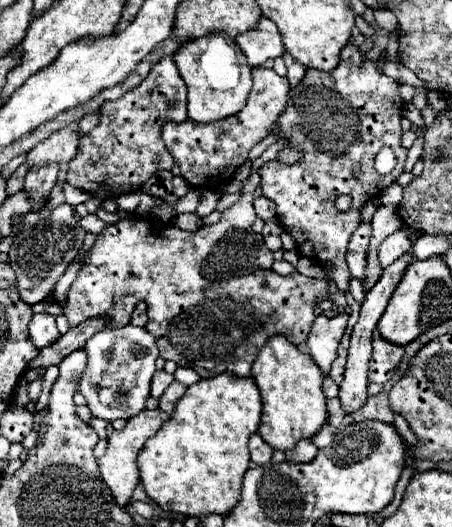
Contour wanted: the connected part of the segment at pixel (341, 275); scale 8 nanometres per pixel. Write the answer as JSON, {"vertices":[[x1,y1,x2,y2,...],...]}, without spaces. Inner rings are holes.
{"vertices":[[347,44,341,52,339,66,333,72,321,72,313,68,307,70,303,80,289,90,289,104,275,122,275,128,271,130,277,140,289,140,287,146,301,152,301,158,295,164,283,164,281,160,273,158,271,162,259,168,259,188,263,196,277,204,279,224,295,238,301,256,313,258,327,266,325,272,337,282,341,294,349,288,351,274,345,262,345,252,349,236,361,222,361,208,365,202,379,196,387,186,397,180,397,176,403,172,403,162,407,158,407,150,401,148,403,130,399,124,405,102,399,96,399,82,387,78,385,72,379,72,379,64,387,64,387,58,369,60,365,52,359,50,359,46],[383,146,391,146,397,156,397,166,389,174,379,174,373,166,375,156],[339,194,349,194,353,198,353,206,347,212,337,212,335,208,335,198]]}

